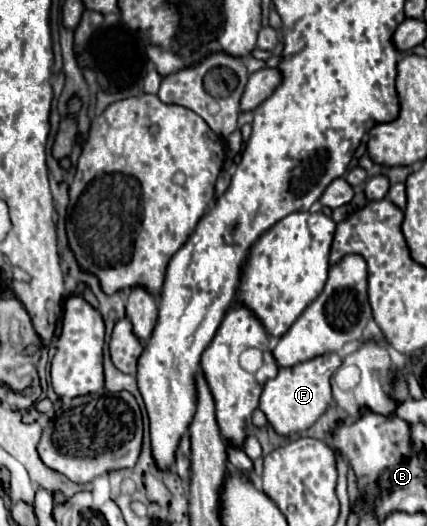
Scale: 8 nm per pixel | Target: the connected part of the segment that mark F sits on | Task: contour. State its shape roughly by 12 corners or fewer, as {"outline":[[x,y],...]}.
{"outline":[[338,354],[264,384],[260,410],[276,434],[304,432],[332,402]]}

